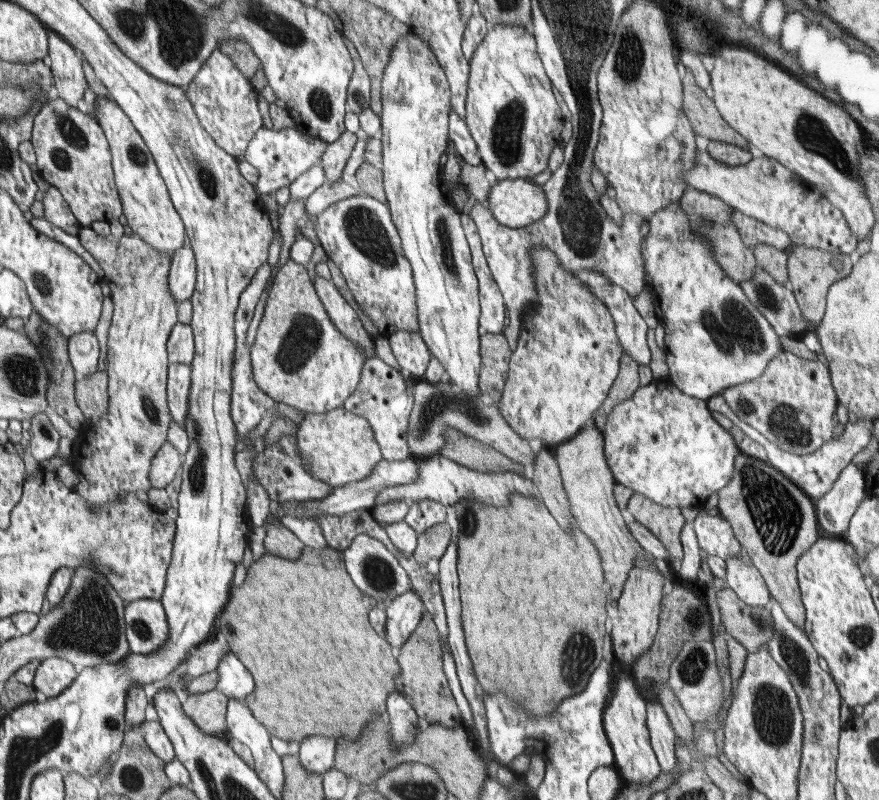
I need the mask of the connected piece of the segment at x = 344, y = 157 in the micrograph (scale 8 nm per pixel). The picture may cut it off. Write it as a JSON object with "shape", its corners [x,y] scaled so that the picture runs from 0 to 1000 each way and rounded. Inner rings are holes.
{"shape":[[[391,164],[382,178],[374,179],[364,203],[371,223],[370,228],[385,228],[389,224],[395,200],[399,196],[407,173],[408,168]]]}

